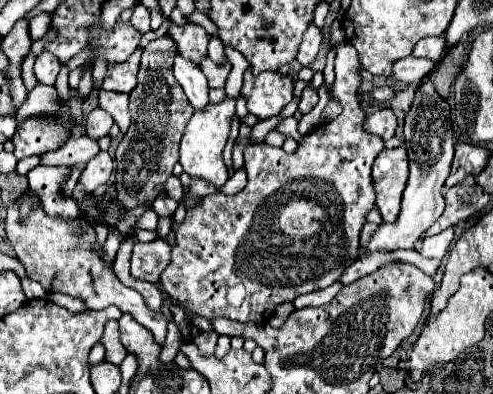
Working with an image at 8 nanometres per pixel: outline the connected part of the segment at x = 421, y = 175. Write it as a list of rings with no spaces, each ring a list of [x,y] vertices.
[[[424,82],[416,90],[416,98],[412,102],[410,112],[404,122],[406,150],[410,162],[410,178],[402,196],[402,208],[398,220],[394,224],[380,224],[374,236],[366,246],[360,246],[360,254],[366,256],[370,252],[394,252],[402,248],[414,248],[420,236],[442,216],[444,212],[444,196],[442,186],[450,174],[450,164],[454,156],[454,134],[450,122],[450,106],[444,98],[440,98],[432,86],[432,82]]]

